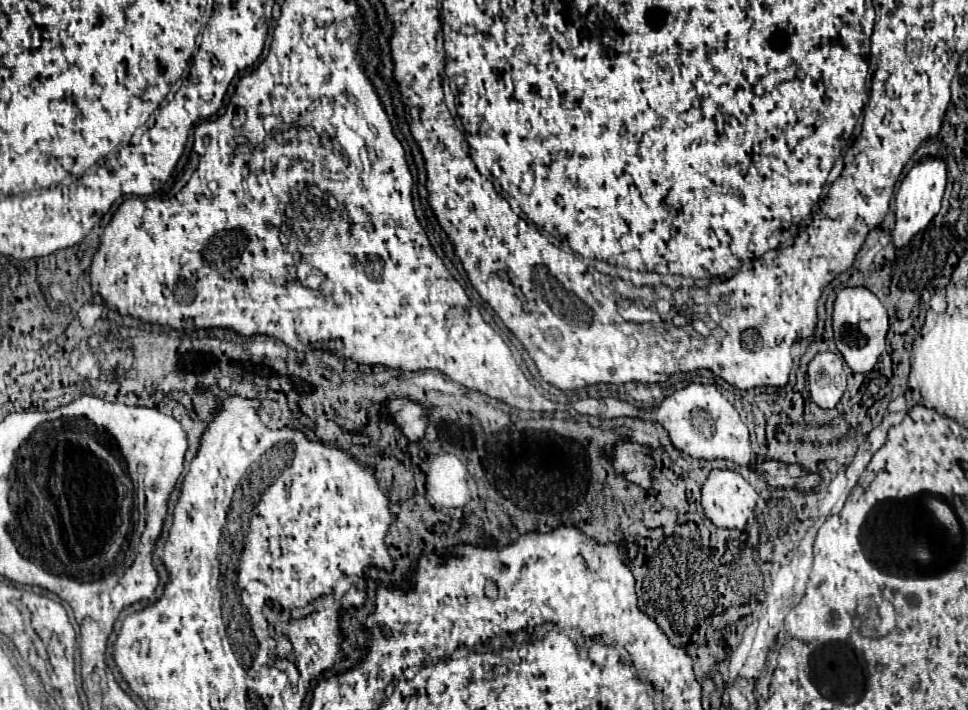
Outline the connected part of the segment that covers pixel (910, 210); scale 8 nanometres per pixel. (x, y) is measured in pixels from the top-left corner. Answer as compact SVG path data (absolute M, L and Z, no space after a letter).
M922 157L904 177L898 193L896 193L896 225L894 225L894 243L896 247L904 247L910 239L922 231L934 215L940 211L942 195L946 189L946 163L938 157Z

